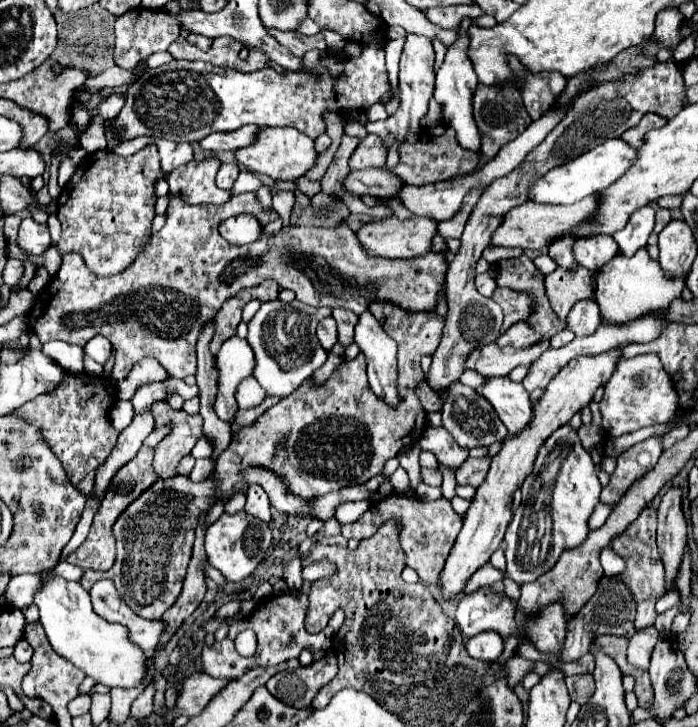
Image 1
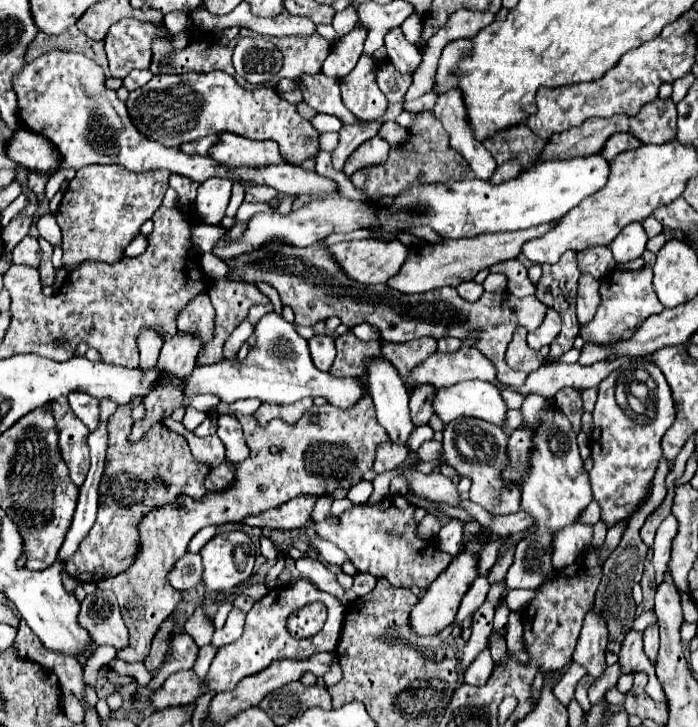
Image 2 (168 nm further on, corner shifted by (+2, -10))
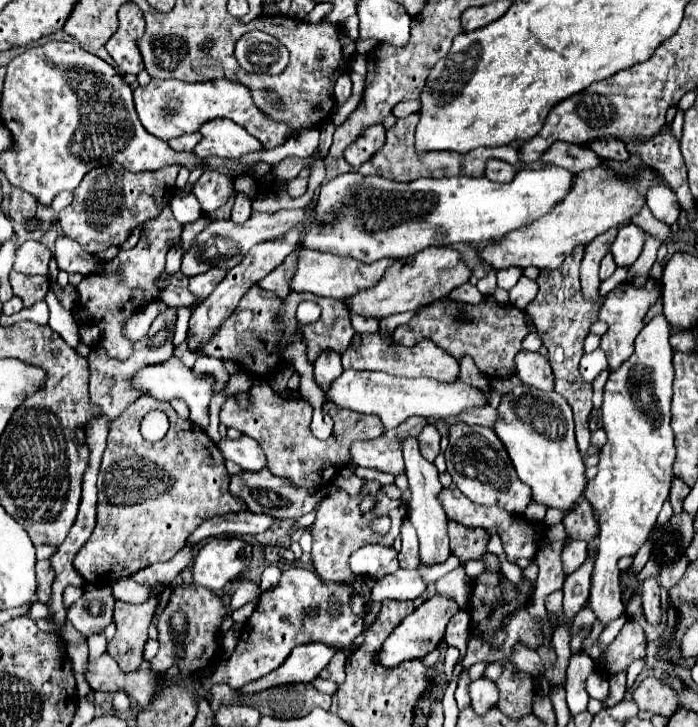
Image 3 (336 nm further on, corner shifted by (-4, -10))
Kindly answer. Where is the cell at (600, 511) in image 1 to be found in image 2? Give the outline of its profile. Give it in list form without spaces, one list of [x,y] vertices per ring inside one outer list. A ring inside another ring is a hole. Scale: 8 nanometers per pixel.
[[[573,523],[569,527],[563,527],[553,533],[551,539],[551,563],[555,571],[561,571],[563,567],[569,567],[575,563],[575,557],[589,549],[589,539],[593,535],[591,525]]]

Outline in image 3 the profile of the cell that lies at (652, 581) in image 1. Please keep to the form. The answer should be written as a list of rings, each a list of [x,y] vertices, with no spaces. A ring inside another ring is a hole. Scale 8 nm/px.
[[[623,673],[623,675],[613,675],[613,677],[609,679],[609,685],[611,685],[611,695],[609,695],[609,699],[603,703],[605,707],[611,707],[611,705],[617,705],[619,701],[623,701],[625,689],[627,689],[627,673]]]

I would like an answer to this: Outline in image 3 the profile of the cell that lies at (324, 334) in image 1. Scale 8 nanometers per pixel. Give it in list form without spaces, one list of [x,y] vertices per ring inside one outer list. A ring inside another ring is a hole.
[[[321,351],[321,355],[315,359],[313,367],[315,367],[315,381],[323,391],[327,391],[331,381],[343,373],[341,355],[335,351]]]

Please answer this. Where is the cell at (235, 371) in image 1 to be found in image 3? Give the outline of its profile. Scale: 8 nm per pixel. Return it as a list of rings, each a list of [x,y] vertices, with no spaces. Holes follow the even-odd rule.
[[[241,435],[239,439],[221,439],[217,445],[225,459],[235,461],[243,469],[259,471],[265,467],[265,455],[259,443],[255,443],[249,435]]]

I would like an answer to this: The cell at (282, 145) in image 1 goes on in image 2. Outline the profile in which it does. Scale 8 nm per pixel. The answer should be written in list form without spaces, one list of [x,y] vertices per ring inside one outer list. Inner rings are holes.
[[[229,131],[219,133],[219,141],[209,149],[209,155],[221,163],[251,165],[251,167],[283,163],[279,147],[275,143],[251,141]]]

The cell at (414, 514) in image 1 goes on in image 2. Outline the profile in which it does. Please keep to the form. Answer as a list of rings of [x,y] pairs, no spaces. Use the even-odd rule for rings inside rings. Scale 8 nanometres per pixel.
[[[389,495],[375,505],[359,505],[341,513],[339,525],[315,523],[315,533],[343,549],[359,571],[385,577],[394,587],[411,587],[417,583],[427,589],[451,563],[451,557],[437,549],[435,541],[421,541],[415,535],[415,507],[405,497]]]

